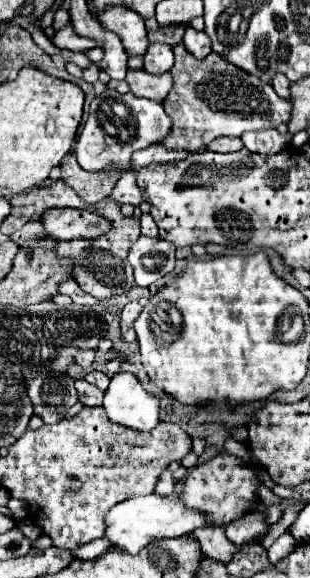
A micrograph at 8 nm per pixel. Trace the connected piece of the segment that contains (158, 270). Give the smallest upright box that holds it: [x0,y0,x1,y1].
[129,235,175,287]

